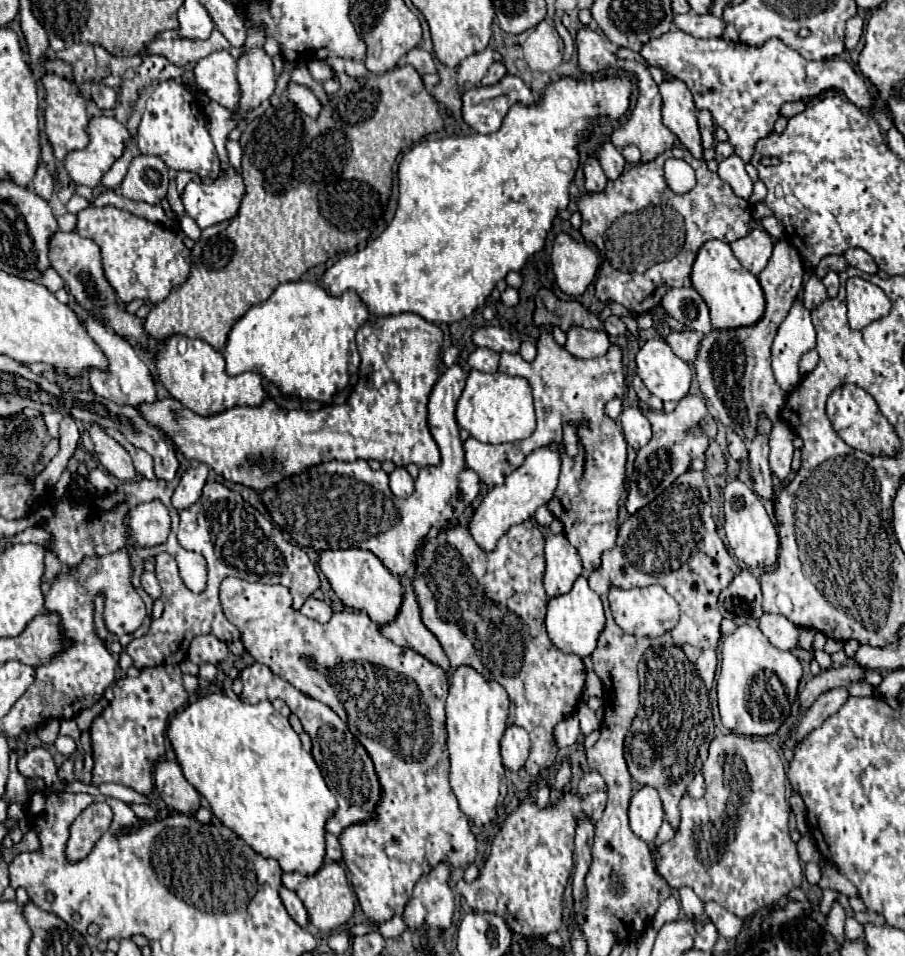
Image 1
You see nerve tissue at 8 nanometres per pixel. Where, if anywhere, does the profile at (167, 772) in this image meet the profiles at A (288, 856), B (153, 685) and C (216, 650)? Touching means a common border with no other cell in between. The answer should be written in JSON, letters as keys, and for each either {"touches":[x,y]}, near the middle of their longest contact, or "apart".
{"A":{"touches":[187,780]},"B":{"touches":[153,771]},"C":"apart"}

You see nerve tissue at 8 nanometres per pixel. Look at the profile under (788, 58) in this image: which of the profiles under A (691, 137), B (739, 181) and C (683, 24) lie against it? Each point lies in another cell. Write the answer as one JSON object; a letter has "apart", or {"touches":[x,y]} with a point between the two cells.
{"A":{"touches":[689,90]},"B":{"touches":[740,157]},"C":{"touches":[698,36]}}

